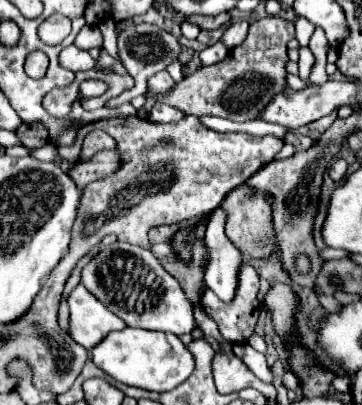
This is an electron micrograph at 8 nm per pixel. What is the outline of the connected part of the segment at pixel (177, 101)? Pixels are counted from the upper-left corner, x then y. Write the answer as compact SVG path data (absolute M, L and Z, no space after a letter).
M278 16L256 20L248 28L246 40L228 52L226 60L204 66L176 84L174 92L160 98L192 116L220 116L236 122L256 120L276 92L284 92L286 82L286 44L294 38L294 24Z

